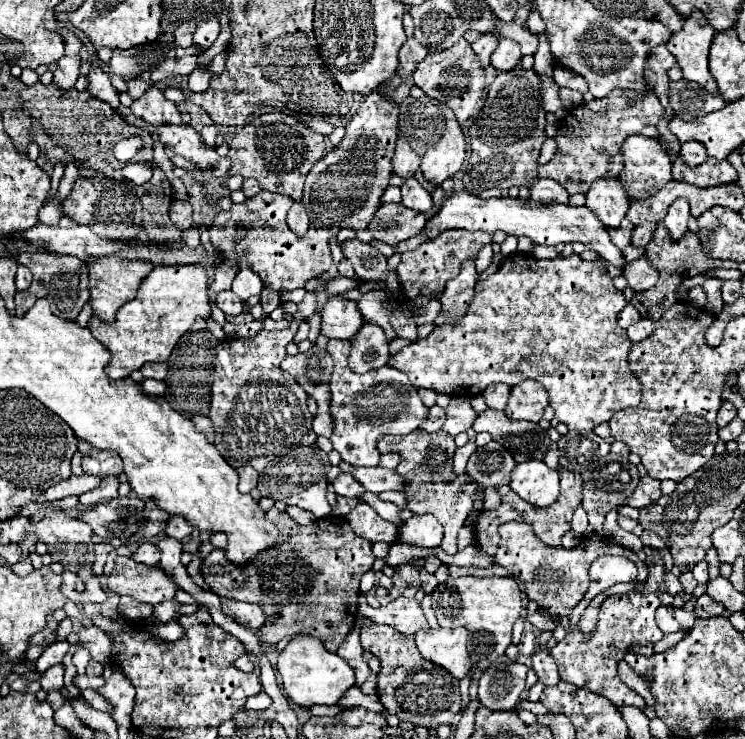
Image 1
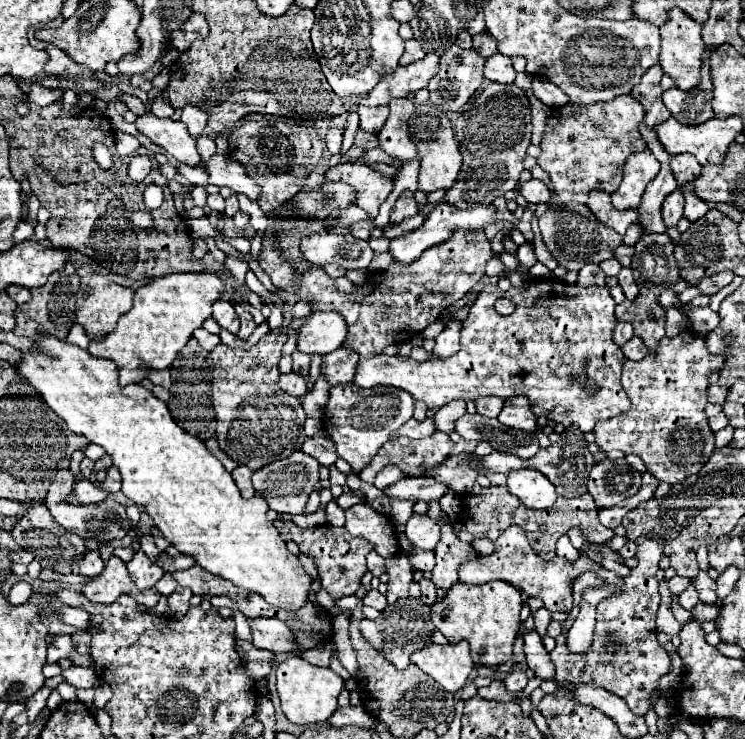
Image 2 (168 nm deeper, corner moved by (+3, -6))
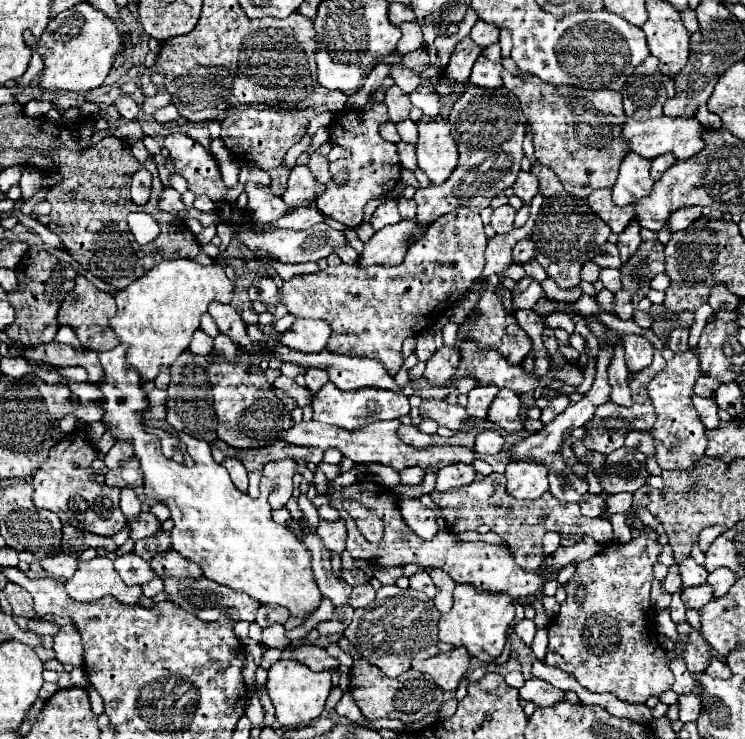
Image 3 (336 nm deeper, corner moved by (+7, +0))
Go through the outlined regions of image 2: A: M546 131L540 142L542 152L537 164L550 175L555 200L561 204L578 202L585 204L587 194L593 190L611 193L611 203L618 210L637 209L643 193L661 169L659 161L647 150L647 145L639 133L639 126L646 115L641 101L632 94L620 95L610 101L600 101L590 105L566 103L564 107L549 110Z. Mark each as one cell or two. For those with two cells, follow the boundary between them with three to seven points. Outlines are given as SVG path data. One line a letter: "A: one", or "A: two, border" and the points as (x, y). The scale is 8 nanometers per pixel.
A: two, border (646, 150), (631, 153), (625, 159), (622, 168), (623, 176), (611, 194)

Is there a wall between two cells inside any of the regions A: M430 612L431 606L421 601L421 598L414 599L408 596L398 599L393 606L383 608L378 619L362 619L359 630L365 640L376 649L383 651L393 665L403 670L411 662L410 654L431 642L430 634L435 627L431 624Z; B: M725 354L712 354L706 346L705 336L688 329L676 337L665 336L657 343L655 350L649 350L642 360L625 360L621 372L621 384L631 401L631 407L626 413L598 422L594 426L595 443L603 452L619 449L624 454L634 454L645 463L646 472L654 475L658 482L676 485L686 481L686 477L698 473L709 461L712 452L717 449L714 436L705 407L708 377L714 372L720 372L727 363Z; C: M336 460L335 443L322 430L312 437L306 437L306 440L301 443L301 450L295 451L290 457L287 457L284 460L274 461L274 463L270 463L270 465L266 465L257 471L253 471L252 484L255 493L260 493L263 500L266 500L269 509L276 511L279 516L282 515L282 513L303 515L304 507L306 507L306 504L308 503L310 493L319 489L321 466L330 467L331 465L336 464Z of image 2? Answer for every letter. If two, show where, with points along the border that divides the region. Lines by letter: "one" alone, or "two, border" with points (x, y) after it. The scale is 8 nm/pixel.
A: one
B: one
C: two, border (300, 450), (313, 456), (321, 465)

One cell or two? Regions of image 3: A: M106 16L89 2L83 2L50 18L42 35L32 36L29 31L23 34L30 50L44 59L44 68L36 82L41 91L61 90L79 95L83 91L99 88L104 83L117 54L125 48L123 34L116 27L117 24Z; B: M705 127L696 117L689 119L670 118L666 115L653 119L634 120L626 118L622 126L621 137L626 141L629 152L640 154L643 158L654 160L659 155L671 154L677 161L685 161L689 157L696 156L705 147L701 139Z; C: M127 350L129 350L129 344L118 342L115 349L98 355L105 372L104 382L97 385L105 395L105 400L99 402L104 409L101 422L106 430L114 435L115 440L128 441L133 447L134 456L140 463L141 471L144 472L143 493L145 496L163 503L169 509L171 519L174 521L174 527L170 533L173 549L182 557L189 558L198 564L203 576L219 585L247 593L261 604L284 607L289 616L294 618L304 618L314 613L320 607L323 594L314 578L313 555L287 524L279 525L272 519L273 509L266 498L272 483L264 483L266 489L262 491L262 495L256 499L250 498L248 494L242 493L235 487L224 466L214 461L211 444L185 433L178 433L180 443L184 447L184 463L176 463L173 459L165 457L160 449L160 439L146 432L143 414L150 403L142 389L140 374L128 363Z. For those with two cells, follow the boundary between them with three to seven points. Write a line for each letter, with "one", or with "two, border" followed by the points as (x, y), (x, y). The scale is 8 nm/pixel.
A: one
B: one
C: one

